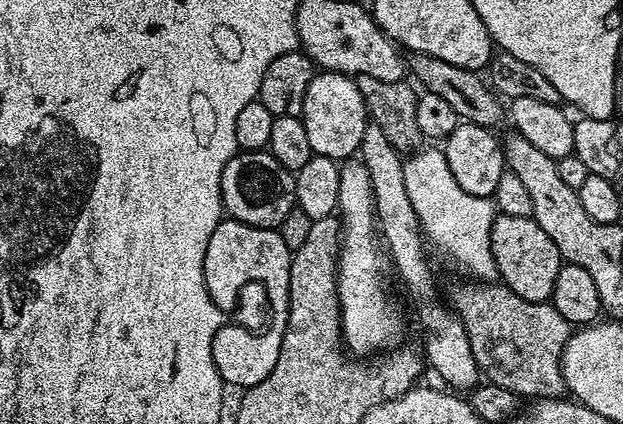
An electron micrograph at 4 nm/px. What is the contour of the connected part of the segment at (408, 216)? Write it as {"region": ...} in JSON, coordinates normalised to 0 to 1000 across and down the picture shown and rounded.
{"region":[[[597,283],[589,292],[589,311],[583,311],[583,340],[576,356],[579,384],[589,396],[589,415],[596,415],[596,439],[605,491],[605,531],[616,587],[628,611],[629,634],[637,637],[650,670],[650,684],[669,729],[669,759],[676,767],[676,797],[682,804],[679,844],[689,863],[709,892],[713,908],[727,925],[753,925],[774,899],[772,870],[766,863],[762,830],[756,830],[753,795],[738,750],[719,719],[708,715],[701,696],[701,665],[695,658],[695,637],[689,630],[689,608],[682,601],[684,564],[676,547],[673,509],[666,509],[666,491],[660,491],[660,462],[653,462],[653,434],[647,434],[645,366],[631,347],[628,330],[615,321],[615,302]]]}

